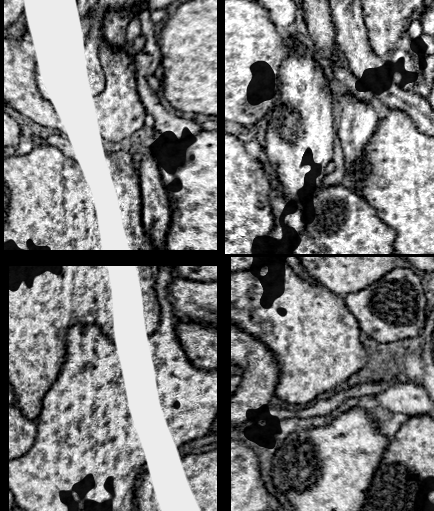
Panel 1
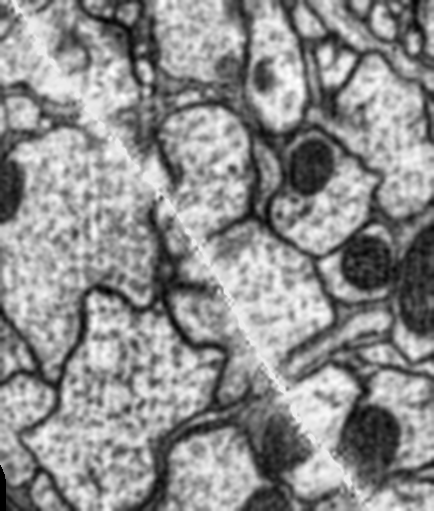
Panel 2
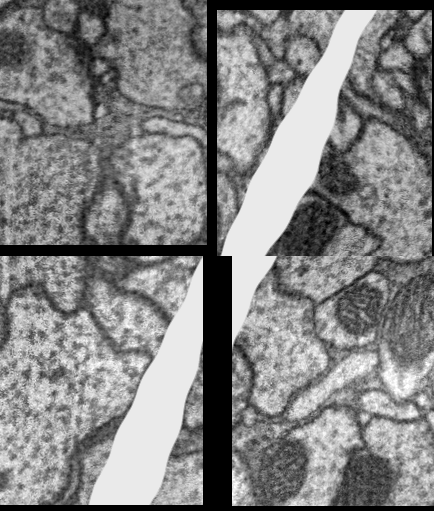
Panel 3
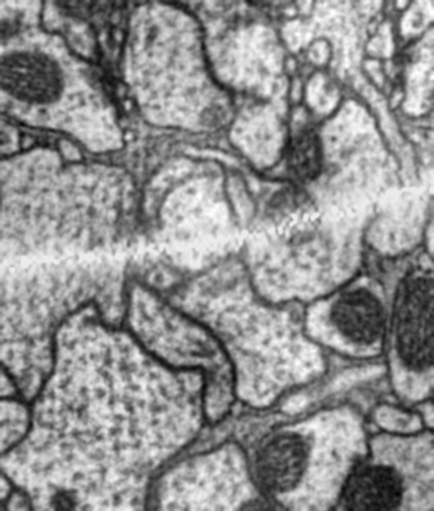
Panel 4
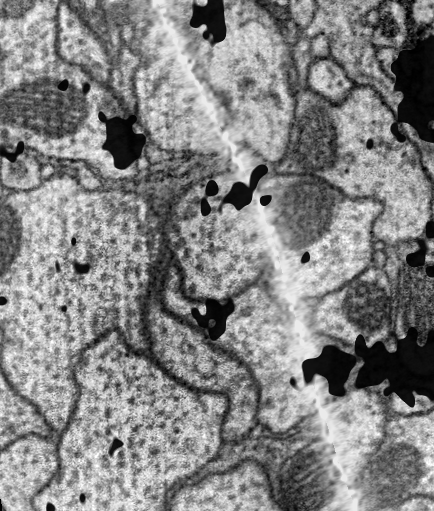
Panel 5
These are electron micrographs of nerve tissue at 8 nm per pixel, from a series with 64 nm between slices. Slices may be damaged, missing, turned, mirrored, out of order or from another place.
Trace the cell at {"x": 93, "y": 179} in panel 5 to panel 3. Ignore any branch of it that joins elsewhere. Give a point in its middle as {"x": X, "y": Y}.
{"x": 31, "y": 127}

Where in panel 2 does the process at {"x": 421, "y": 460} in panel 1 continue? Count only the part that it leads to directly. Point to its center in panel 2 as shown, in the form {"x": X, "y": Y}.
{"x": 400, "y": 426}

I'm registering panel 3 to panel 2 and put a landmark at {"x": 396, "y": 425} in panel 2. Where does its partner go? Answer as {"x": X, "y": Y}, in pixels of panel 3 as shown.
{"x": 386, "y": 475}

